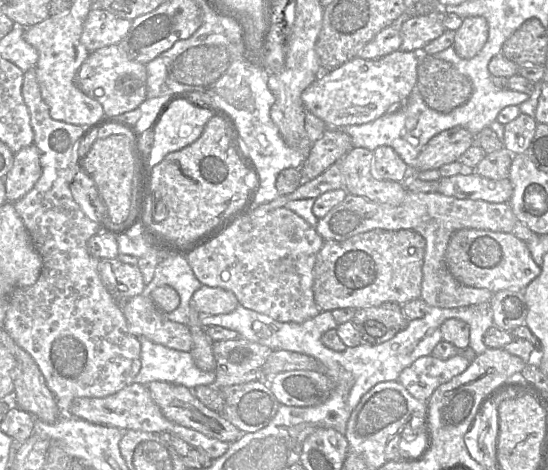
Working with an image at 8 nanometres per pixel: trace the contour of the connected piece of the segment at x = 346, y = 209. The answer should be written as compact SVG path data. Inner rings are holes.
M407 192L398 206L377 203L353 194L319 219L316 231L326 240L344 241L374 229L397 231L408 229L418 232L426 241L422 266L421 299L428 306L456 308L479 303L490 303L493 293L485 288L474 288L460 283L448 270L445 254L451 236L461 229L490 230L512 233L517 217L509 203L489 203L483 200L458 199L441 193Z

